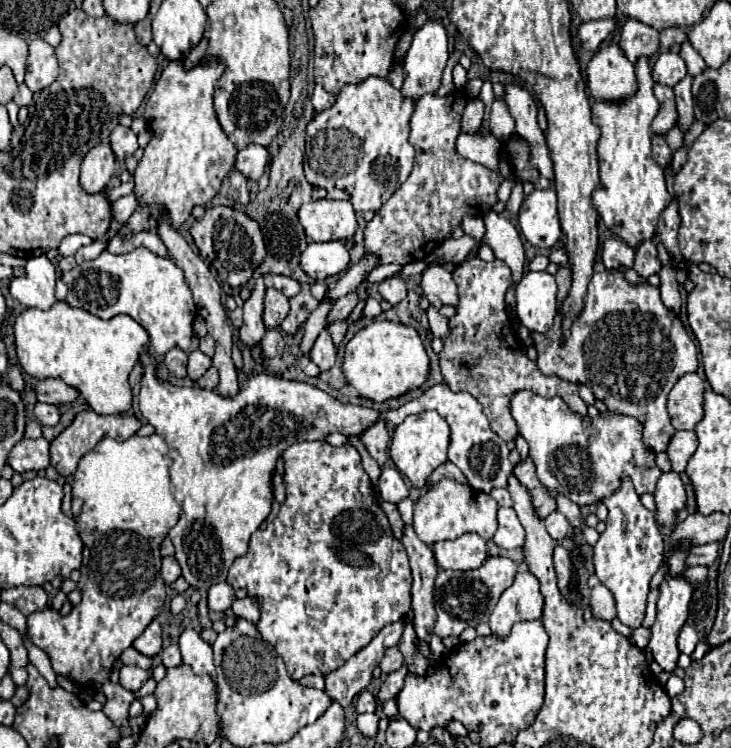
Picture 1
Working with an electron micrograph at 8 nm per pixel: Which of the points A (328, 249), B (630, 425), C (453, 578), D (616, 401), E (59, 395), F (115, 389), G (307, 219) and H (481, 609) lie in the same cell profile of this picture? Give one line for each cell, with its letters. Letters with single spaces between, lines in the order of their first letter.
A
B
C H
D
E
F
G

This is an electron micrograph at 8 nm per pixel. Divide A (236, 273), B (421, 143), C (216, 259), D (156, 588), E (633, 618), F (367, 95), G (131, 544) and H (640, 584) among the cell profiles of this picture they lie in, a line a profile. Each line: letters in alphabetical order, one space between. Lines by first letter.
A C
B
D G
E H
F

